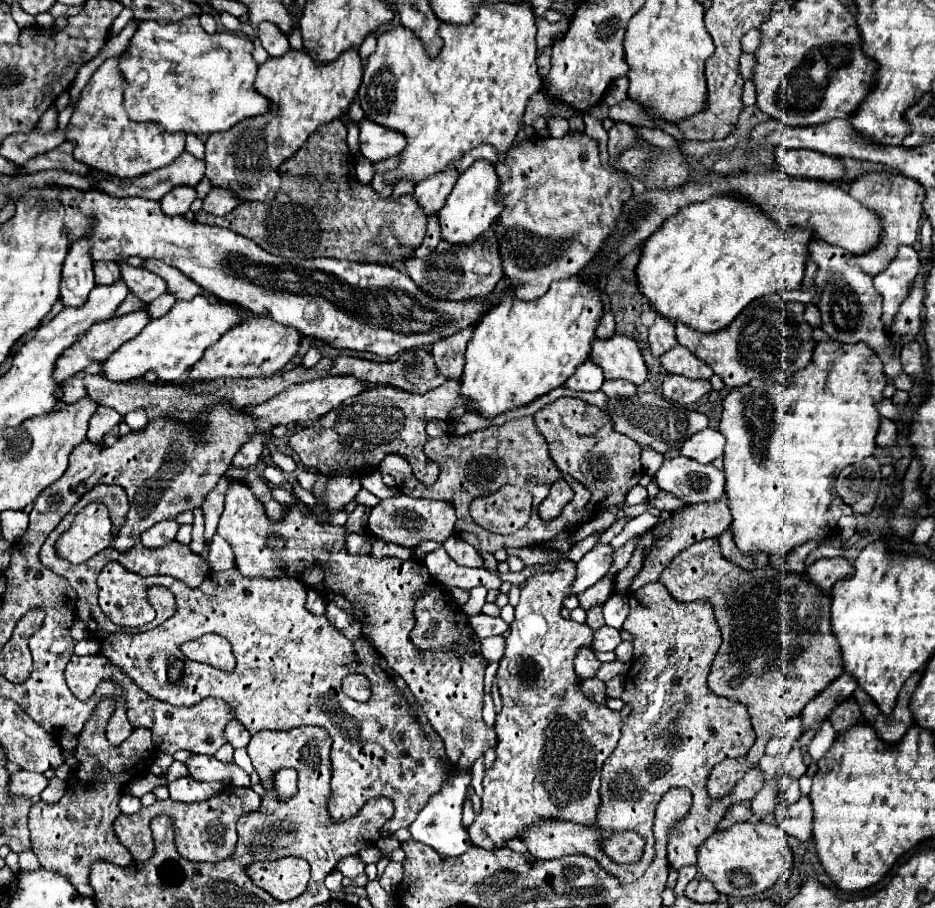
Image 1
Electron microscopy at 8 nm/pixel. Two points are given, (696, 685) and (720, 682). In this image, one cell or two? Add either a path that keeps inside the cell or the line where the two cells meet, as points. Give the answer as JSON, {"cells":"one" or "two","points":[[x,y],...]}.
{"cells":"two","points":[[716,654],[707,677],[708,688],[718,696],[742,703],[747,707],[749,719],[755,732],[755,742],[745,756],[722,762]]}

